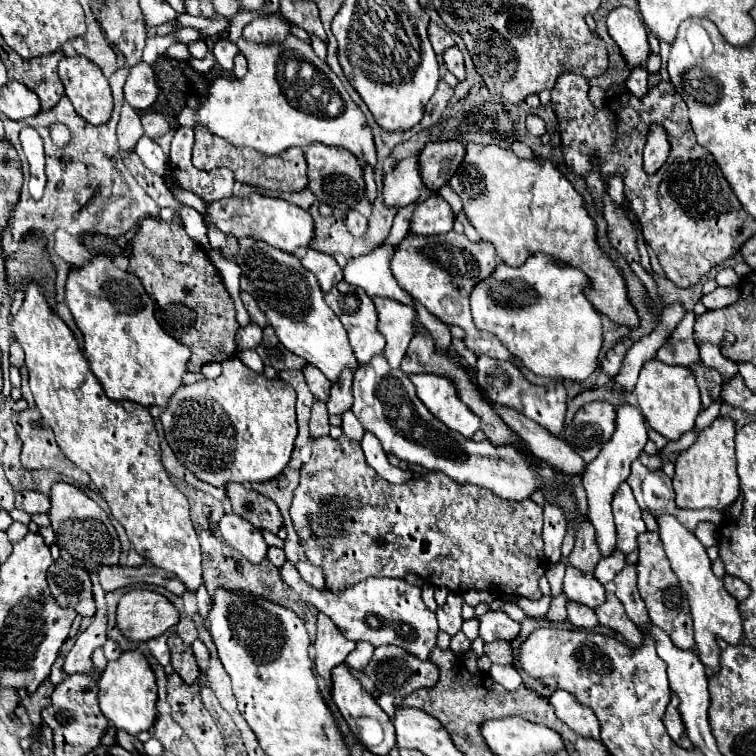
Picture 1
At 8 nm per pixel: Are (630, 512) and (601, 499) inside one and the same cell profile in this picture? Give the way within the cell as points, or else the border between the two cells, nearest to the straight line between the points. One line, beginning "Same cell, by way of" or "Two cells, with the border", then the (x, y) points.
Two cells, with the border (616, 548), (616, 528), (611, 508), (611, 502), (614, 493), (619, 489), (619, 486), (623, 482), (625, 482)

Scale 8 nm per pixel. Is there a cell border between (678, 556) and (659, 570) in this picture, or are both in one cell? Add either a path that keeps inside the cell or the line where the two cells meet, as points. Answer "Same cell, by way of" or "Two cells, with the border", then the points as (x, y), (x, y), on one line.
Two cells, with the border (658, 531), (663, 550), (669, 559), (672, 573), (675, 573), (681, 581), (681, 586), (686, 592), (689, 601), (694, 642)

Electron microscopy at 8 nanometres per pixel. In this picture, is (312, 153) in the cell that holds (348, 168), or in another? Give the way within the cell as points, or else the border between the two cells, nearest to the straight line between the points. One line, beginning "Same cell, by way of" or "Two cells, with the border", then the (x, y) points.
Same cell, by way of (328, 155)

